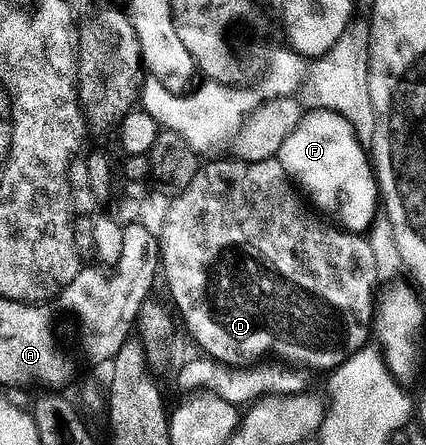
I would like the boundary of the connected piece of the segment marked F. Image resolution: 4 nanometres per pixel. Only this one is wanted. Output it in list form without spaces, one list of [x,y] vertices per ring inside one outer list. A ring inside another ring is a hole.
[[[307,111],[302,124],[280,147],[276,159],[283,164],[295,185],[305,193],[309,203],[319,213],[325,214],[348,232],[366,234],[374,227],[380,216],[378,177],[374,173],[372,156],[367,145],[357,136],[357,130],[348,118],[332,111]]]

